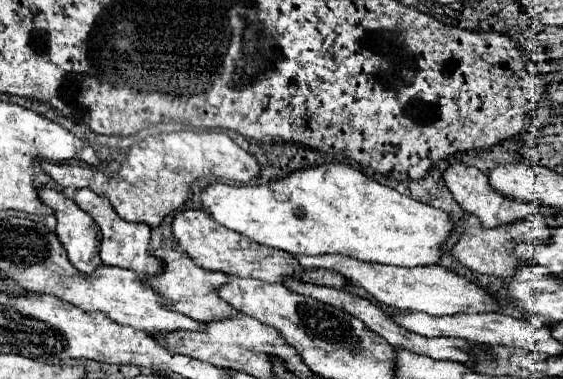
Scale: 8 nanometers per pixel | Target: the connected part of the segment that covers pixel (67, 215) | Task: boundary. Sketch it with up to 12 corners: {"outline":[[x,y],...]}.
{"outline":[[41,188],[57,218],[69,262],[91,274],[101,264],[101,230],[65,194]]}

